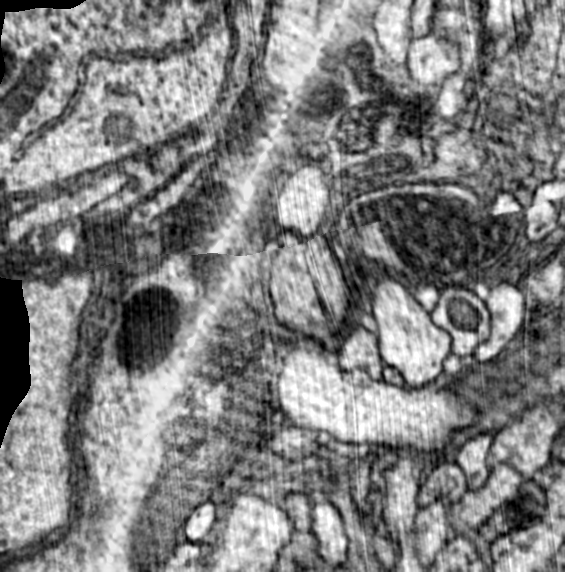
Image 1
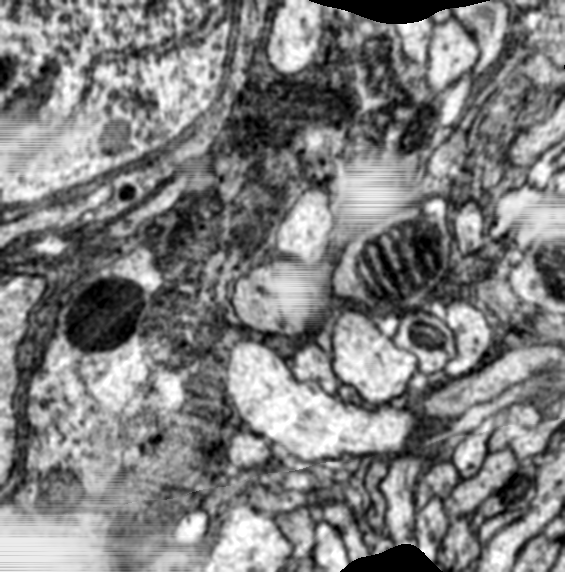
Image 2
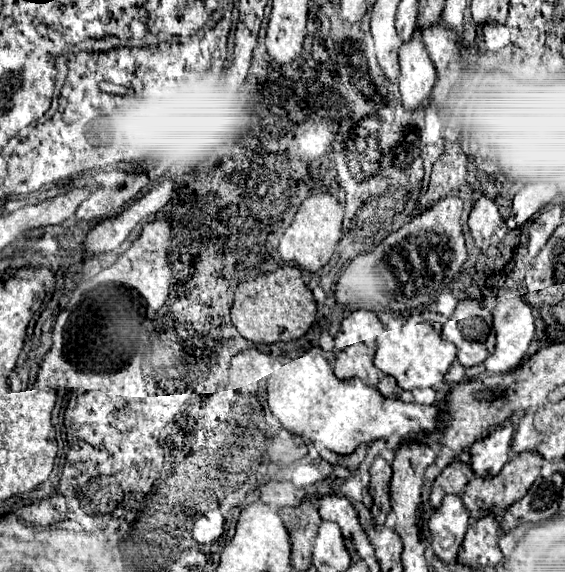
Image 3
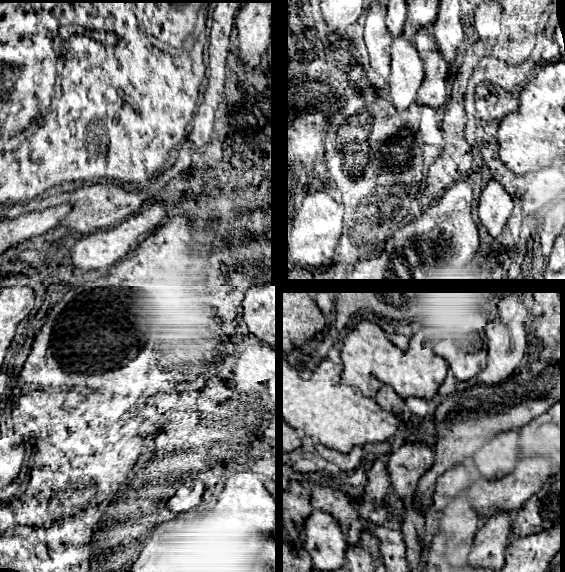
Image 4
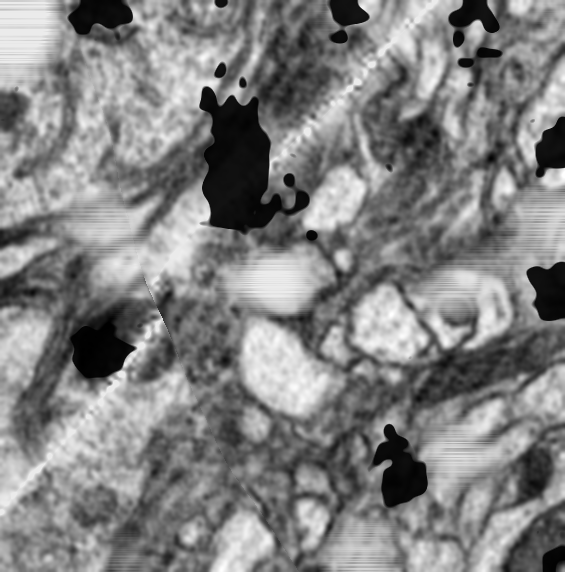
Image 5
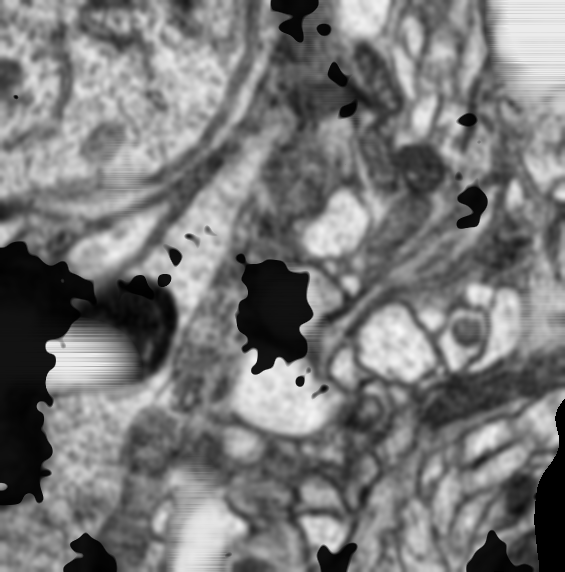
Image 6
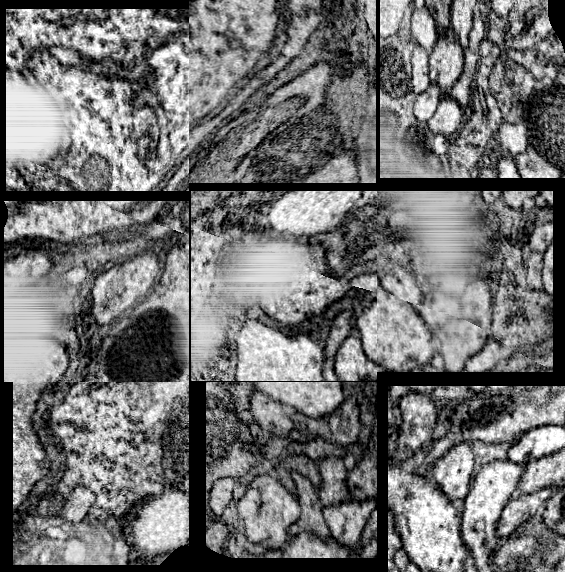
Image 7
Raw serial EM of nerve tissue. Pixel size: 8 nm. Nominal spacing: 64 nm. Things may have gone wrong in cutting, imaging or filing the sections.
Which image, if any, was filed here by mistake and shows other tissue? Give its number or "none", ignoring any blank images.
none

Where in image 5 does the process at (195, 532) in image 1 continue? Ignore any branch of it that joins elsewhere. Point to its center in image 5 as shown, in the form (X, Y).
(192, 532)

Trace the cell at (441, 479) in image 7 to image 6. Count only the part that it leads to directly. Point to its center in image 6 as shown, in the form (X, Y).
(433, 469)

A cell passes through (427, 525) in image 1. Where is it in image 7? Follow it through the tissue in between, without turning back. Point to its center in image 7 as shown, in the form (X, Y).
(492, 492)

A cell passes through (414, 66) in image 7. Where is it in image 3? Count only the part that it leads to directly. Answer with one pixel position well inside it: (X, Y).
(383, 15)

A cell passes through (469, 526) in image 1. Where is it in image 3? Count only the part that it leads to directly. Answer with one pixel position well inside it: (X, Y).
(483, 498)

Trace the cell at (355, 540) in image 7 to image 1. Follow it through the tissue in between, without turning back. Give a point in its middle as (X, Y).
(326, 520)

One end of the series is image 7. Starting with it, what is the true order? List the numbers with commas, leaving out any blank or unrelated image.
7, 6, 5, 4, 3, 2, 1

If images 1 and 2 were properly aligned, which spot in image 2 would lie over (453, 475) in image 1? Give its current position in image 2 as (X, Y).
(445, 475)

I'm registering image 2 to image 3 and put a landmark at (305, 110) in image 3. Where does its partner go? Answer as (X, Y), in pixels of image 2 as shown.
(309, 112)

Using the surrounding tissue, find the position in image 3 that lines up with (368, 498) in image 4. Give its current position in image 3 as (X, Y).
(369, 494)

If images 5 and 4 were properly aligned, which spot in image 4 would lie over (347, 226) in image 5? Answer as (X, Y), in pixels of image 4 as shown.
(330, 252)

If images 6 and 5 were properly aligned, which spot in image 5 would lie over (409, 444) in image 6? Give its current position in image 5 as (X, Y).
(401, 422)

